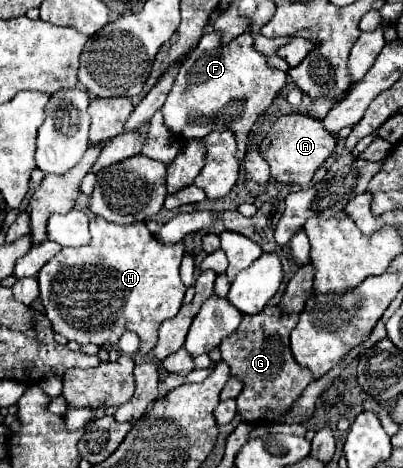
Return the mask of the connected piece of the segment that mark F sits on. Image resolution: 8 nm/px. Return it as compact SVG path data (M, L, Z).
M207 31L181 63L167 101L161 107L163 123L171 135L181 135L185 139L201 139L211 131L231 129L237 135L237 159L241 164L251 127L271 107L285 81L287 75L269 67L267 59L253 49L249 31L233 39L229 45L221 45L219 35Z

